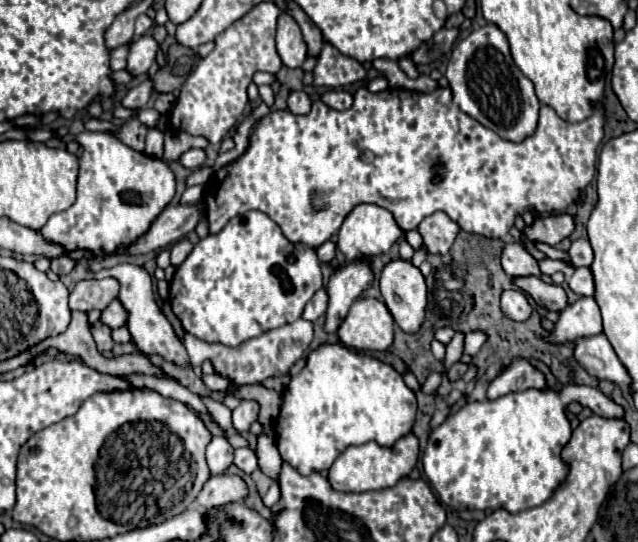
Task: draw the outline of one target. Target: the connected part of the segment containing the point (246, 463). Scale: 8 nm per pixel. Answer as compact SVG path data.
M235 449L235 461L233 461L241 471L245 471L247 475L253 473L257 469L257 457L255 451L251 449Z

